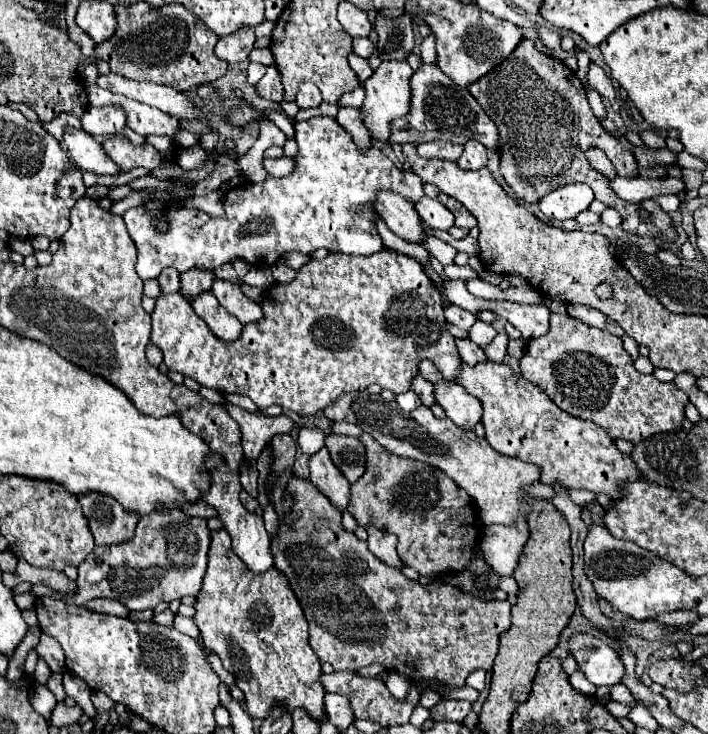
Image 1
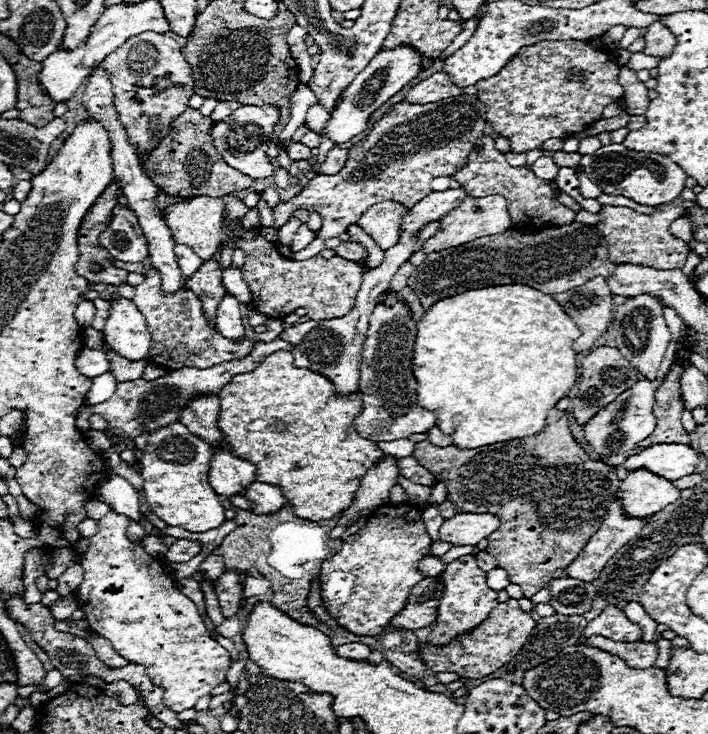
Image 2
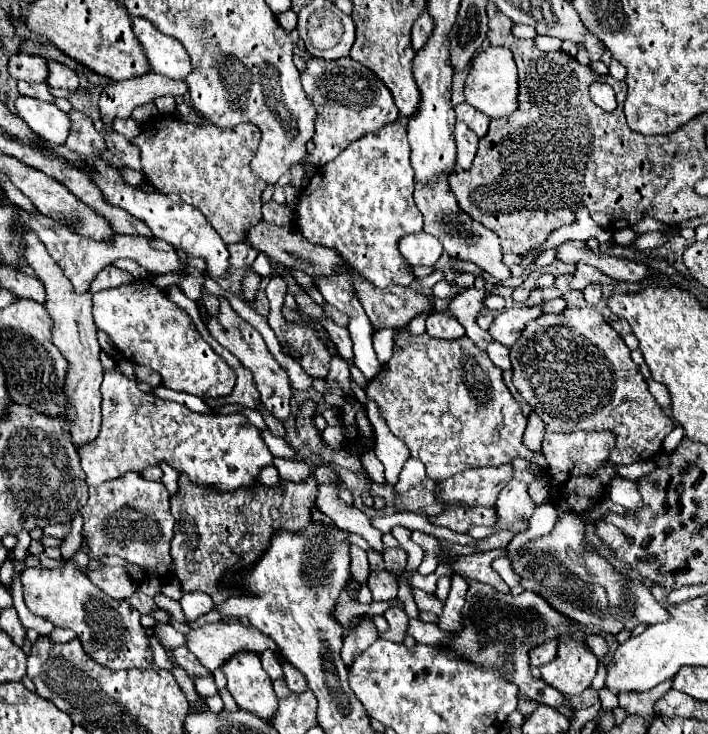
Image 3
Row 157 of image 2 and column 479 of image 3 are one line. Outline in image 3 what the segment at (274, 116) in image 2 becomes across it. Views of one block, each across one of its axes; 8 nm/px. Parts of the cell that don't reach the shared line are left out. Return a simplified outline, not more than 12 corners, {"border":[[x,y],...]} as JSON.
{"border":[[448,176],[416,182],[424,232],[452,258],[510,280],[498,234],[458,208]]}

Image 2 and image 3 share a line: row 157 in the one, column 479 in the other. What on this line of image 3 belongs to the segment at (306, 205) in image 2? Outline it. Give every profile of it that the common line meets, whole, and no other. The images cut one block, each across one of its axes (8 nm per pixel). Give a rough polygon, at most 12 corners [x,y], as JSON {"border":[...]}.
{"border":[[408,326],[368,382],[434,482],[528,452],[468,336]]}

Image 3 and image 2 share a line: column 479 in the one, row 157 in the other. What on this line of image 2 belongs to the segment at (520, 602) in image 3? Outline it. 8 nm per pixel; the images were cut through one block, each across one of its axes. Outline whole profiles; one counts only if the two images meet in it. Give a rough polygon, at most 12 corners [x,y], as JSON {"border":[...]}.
{"border":[[608,144],[584,154],[588,178],[642,206],[670,204],[684,170]]}

